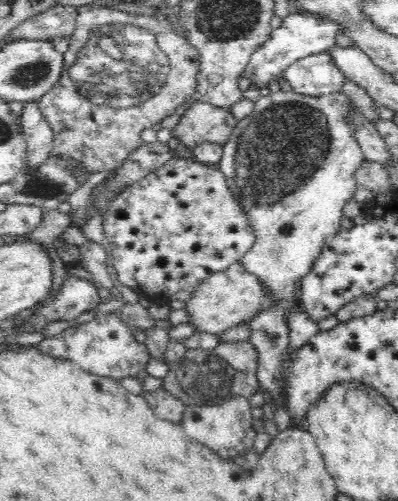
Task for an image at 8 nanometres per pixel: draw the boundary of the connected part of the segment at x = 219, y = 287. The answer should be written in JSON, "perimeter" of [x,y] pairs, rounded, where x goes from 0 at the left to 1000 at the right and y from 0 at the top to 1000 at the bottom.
{"perimeter":[[[593,523],[492,569],[490,581],[465,603],[472,647],[487,655],[490,665],[550,669],[568,663],[575,653],[618,645],[663,607],[663,599],[661,583],[656,583],[646,559],[606,539],[601,525]]]}

